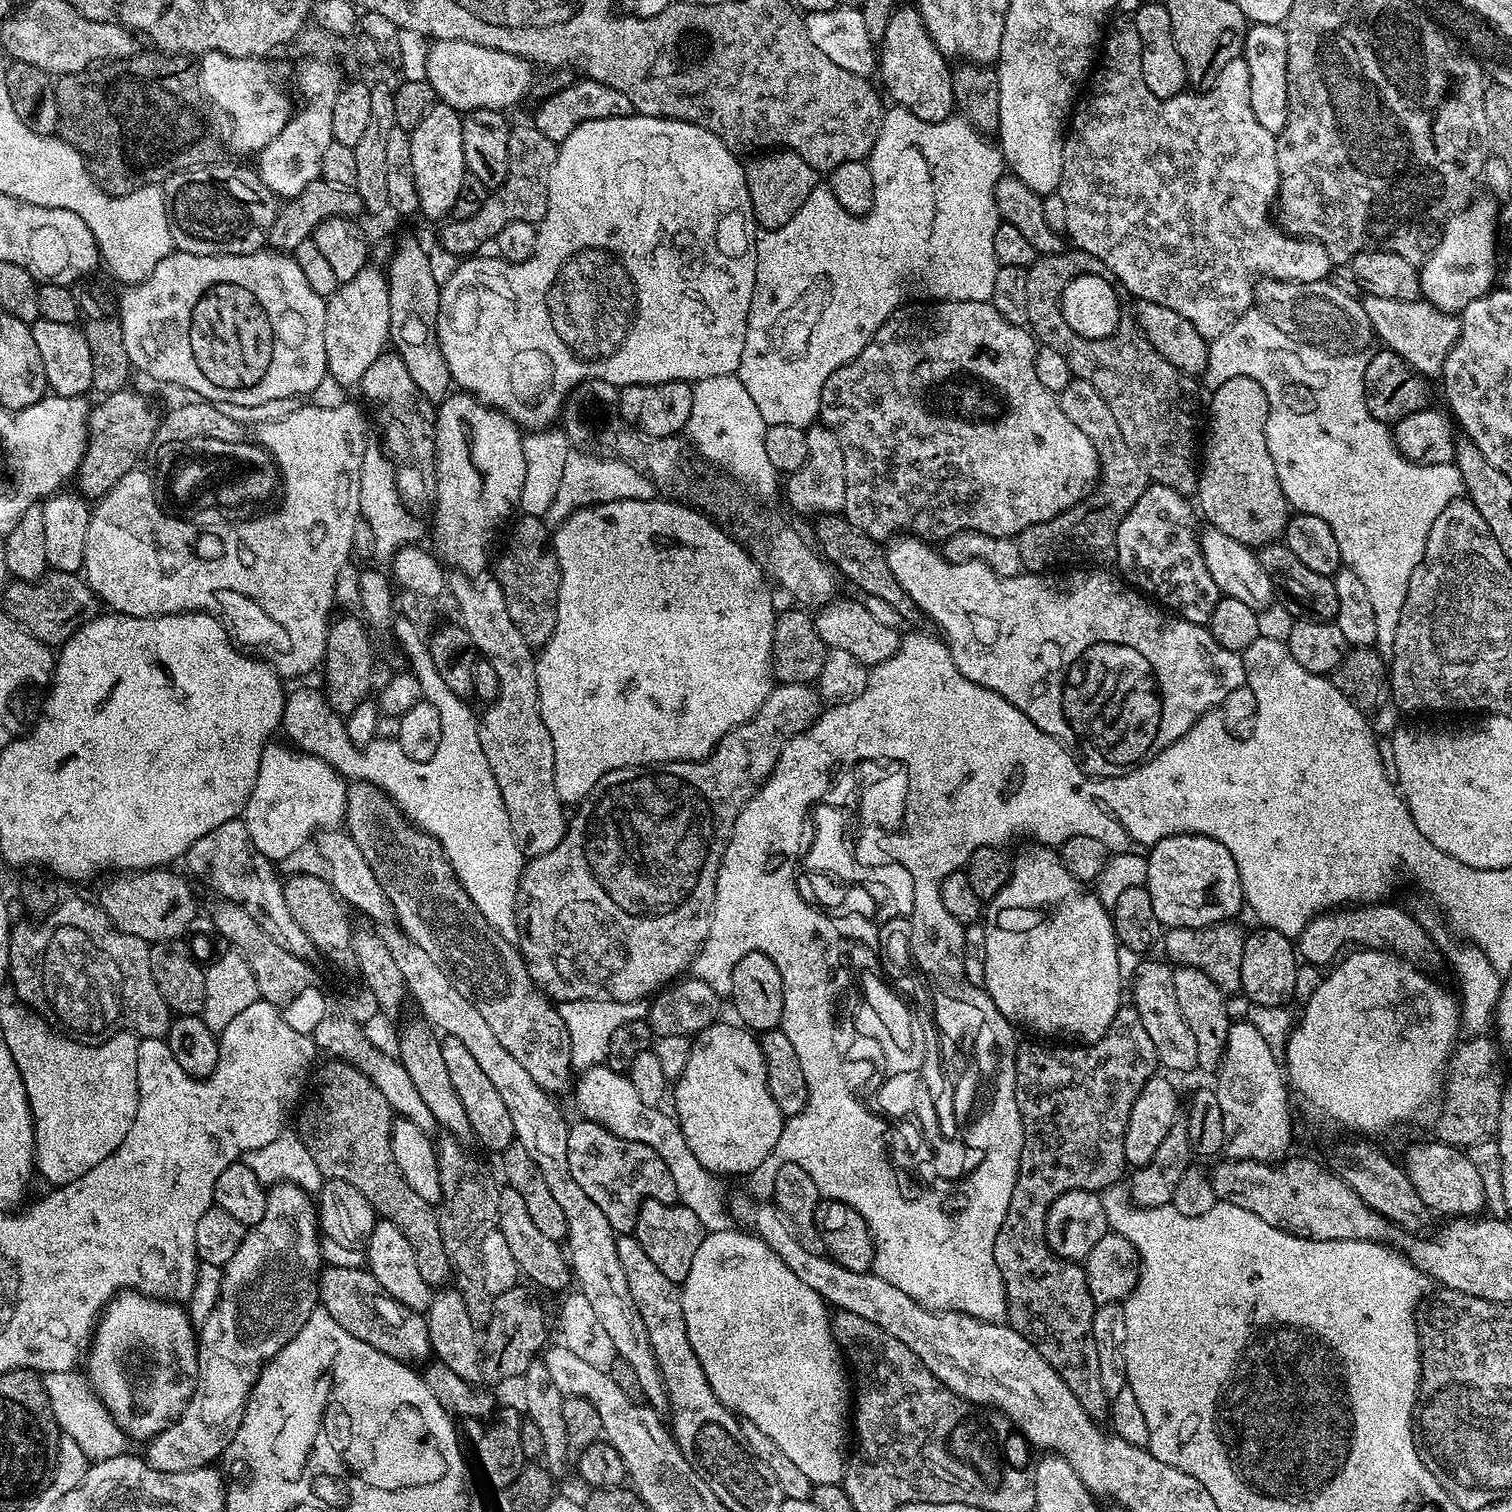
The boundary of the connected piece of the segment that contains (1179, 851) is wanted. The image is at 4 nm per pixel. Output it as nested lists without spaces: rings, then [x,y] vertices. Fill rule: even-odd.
[[[1167,836],[1147,853],[1150,902],[1154,902],[1154,914],[1168,930],[1205,928],[1211,924],[1223,924],[1237,919],[1240,907],[1246,901],[1238,866],[1222,846],[1209,836]]]

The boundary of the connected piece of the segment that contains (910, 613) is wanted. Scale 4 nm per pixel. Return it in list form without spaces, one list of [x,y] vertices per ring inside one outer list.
[[[840,514],[817,516],[814,524],[816,524],[817,540],[815,543],[818,545],[819,551],[827,557],[833,569],[843,579],[845,576],[850,583],[857,584],[868,596],[877,596],[890,602],[890,606],[894,606],[894,610],[898,610],[905,621],[918,616],[916,605],[908,597],[907,592],[902,590],[902,586],[896,581],[894,574],[890,574],[890,566],[885,553],[877,541],[862,534],[854,526],[850,526],[850,522]]]

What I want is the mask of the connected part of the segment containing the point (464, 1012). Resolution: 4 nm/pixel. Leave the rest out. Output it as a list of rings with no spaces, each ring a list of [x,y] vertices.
[[[396,926],[387,929],[386,939],[394,962],[398,962],[398,970],[402,970],[402,978],[408,986],[411,999],[416,999],[420,1006],[423,1019],[444,1036],[461,1040],[470,1049],[470,1054],[474,1054],[478,1066],[482,1066],[482,1071],[489,1076],[492,1085],[498,1086],[498,1094],[502,1094],[502,1102],[506,1102],[506,1110],[510,1110],[516,1140],[526,1146],[530,1158],[534,1158],[538,1170],[542,1170],[546,1186],[550,1186],[554,1199],[562,1205],[562,1214],[566,1214],[568,1219],[566,1248],[570,1253],[574,1280],[579,1291],[590,1298],[590,1304],[594,1306],[600,1321],[606,1326],[606,1332],[610,1334],[610,1340],[614,1342],[617,1357],[632,1367],[636,1384],[640,1387],[639,1395],[651,1407],[657,1410],[667,1409],[668,1391],[650,1338],[646,1334],[646,1322],[642,1322],[642,1314],[638,1314],[626,1270],[618,1258],[618,1234],[610,1226],[610,1222],[606,1222],[606,1214],[602,1214],[602,1210],[590,1200],[586,1190],[582,1190],[582,1186],[574,1182],[574,1174],[570,1174],[570,1162],[566,1162],[569,1121],[564,1121],[559,1106],[552,1101],[555,1099],[546,1089],[538,1086],[538,1082],[534,1082],[534,1078],[526,1074],[522,1062],[518,1062],[518,1058],[514,1058],[514,1054],[510,1054],[506,1046],[502,1046],[502,1042],[498,1042],[494,1030],[490,1030],[486,1018],[482,1018],[476,1005],[456,989],[454,982],[450,982],[438,962],[434,962],[434,958],[430,958],[430,954],[426,954],[422,946],[414,943]]]

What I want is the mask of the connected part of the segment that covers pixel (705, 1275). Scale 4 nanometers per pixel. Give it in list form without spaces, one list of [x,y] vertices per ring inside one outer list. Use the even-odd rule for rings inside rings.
[[[712,1230],[705,1235],[702,1246],[698,1246],[698,1254],[694,1254],[694,1266],[690,1266],[690,1274],[684,1279],[680,1297],[682,1298],[682,1310],[686,1314],[686,1328],[690,1334],[690,1342],[694,1346],[694,1352],[698,1354],[698,1360],[702,1362],[702,1368],[706,1370],[706,1376],[716,1398],[723,1404],[739,1414],[745,1421],[756,1424],[763,1432],[770,1434],[774,1442],[810,1478],[813,1485],[840,1484],[844,1478],[846,1461],[842,1458],[844,1448],[844,1383],[838,1370],[836,1351],[833,1351],[834,1338],[829,1335],[826,1322],[826,1310],[829,1305],[826,1301],[806,1284],[786,1262],[779,1257],[773,1249],[751,1231],[724,1232],[725,1230]]]

